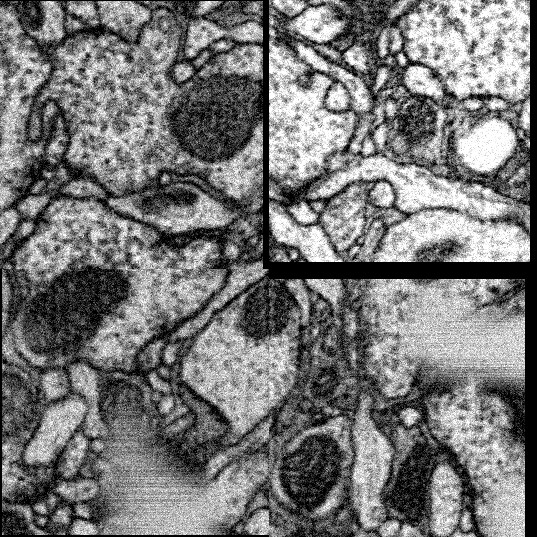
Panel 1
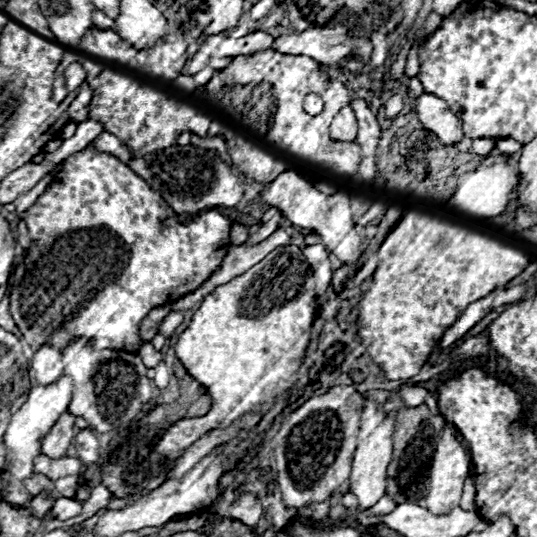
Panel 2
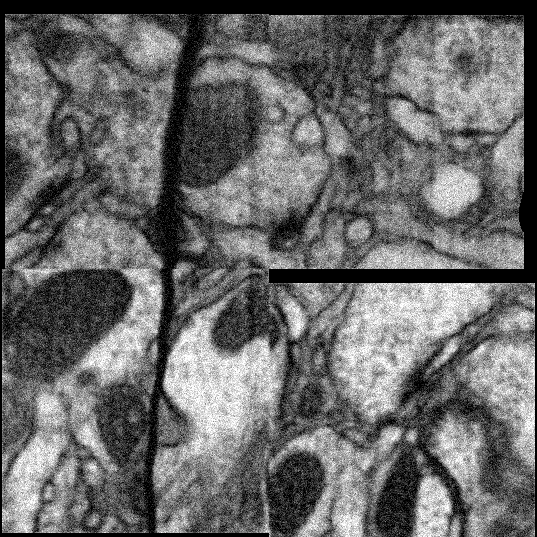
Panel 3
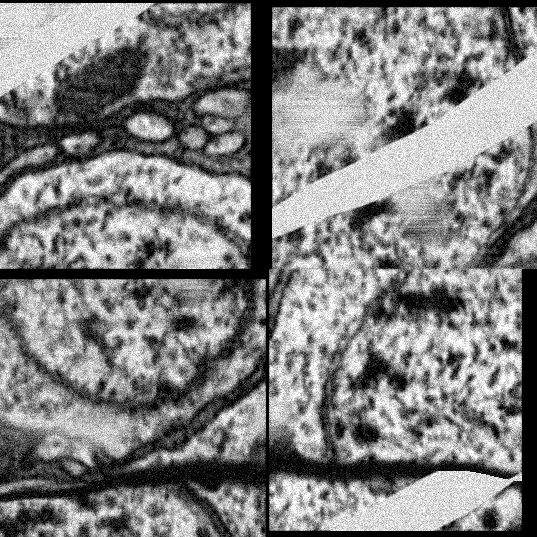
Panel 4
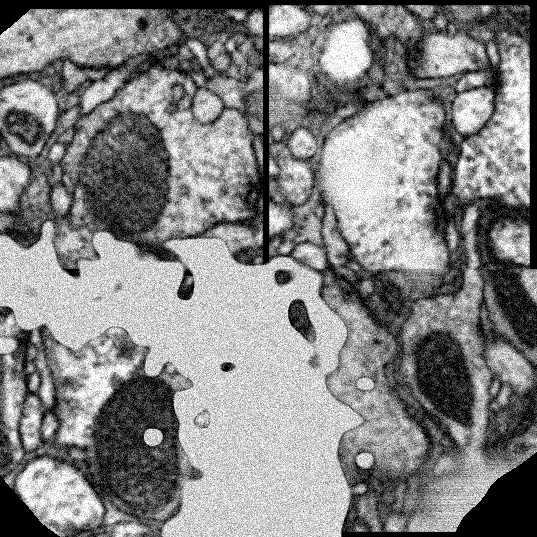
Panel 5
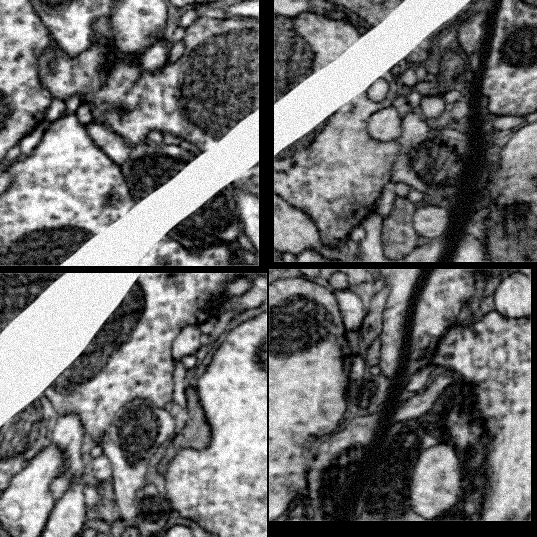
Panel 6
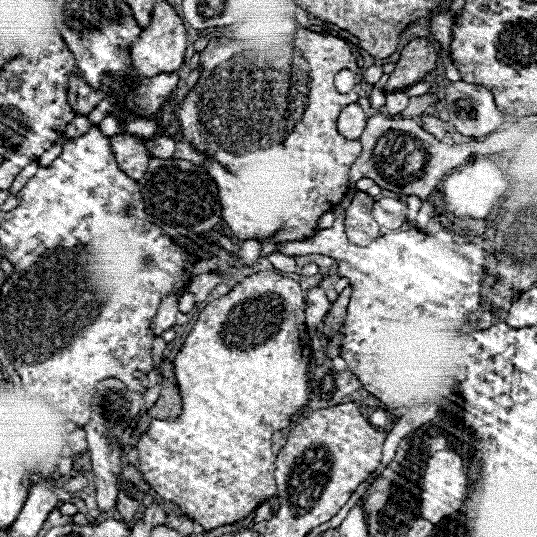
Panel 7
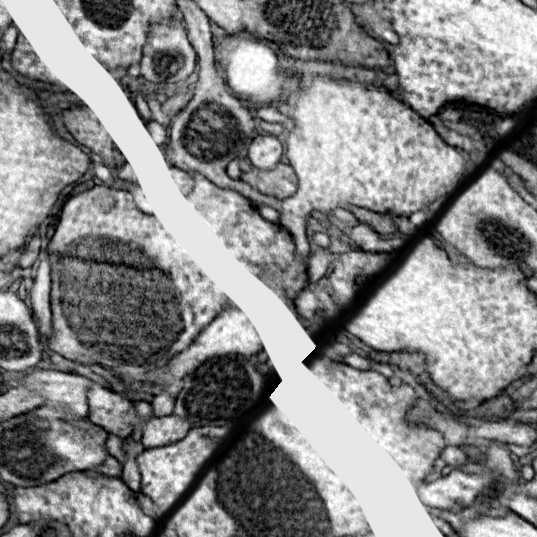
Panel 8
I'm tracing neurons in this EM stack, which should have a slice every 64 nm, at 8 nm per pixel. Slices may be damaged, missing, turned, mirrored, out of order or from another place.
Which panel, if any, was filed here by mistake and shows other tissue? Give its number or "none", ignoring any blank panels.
4

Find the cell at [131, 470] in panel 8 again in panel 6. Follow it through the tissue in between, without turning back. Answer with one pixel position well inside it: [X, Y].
[57, 110]

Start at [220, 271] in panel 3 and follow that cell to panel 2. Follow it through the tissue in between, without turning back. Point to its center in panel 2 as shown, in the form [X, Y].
[267, 230]

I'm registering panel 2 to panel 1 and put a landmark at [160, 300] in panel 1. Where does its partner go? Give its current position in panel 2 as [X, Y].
[160, 274]

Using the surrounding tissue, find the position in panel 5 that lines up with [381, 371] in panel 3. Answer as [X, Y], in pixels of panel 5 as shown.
[408, 235]

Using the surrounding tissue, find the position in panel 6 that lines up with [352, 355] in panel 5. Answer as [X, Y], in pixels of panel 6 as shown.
[295, 401]

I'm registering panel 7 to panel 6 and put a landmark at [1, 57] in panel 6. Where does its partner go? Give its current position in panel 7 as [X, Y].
[24, 77]

